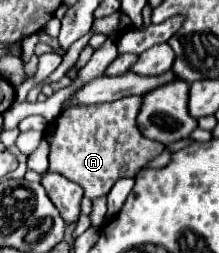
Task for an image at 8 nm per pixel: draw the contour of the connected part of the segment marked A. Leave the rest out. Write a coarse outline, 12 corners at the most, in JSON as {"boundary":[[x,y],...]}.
{"boundary":[[140,96],[74,104],[52,122],[48,172],[92,200],[164,152]]}

